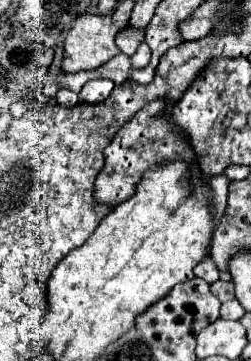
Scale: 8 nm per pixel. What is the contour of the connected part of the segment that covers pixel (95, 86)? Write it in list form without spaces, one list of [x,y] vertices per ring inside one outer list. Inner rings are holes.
[[[90,80],[82,86],[80,90],[80,102],[88,102],[88,104],[96,104],[96,102],[102,102],[110,96],[114,88],[114,82],[110,80]]]

